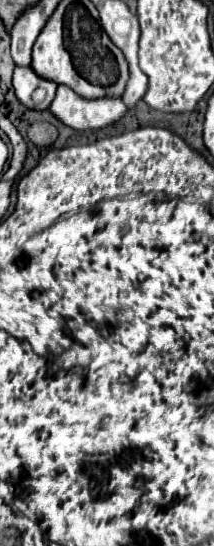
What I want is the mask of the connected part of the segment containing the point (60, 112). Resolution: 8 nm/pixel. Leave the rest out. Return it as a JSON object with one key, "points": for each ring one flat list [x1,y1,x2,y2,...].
{"points":[[59,87,57,97,51,103,51,113,75,131,105,129,119,123,125,111,123,99,97,99,97,103,89,103,69,91,69,87]]}

